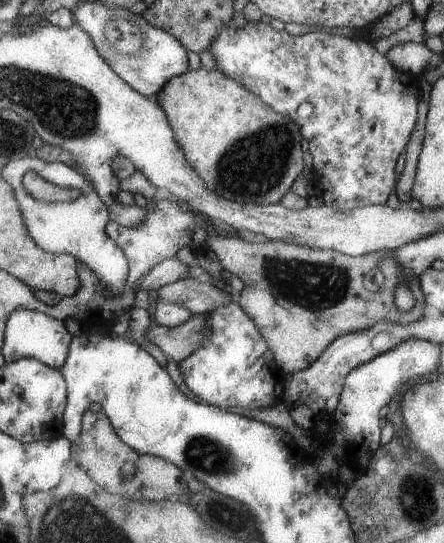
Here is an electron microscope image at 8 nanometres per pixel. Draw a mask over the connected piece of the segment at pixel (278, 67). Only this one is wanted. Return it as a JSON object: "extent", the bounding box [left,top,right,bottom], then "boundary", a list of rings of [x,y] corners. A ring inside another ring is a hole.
{"extent":[207,22,418,211],"boundary":[[[261,22],[245,23],[241,29],[223,27],[207,49],[215,60],[216,71],[235,79],[257,97],[263,97],[271,109],[291,117],[295,125],[299,125],[298,129],[303,129],[313,169],[325,179],[319,181],[319,185],[323,183],[329,193],[318,195],[324,206],[346,211],[385,203],[395,185],[395,161],[417,124],[418,76],[394,69],[389,59],[374,49],[373,43],[359,37],[343,38],[321,31],[291,36],[284,30],[274,31],[269,24]],[[305,101],[313,107],[311,115],[303,119],[295,117],[297,107]]]}

